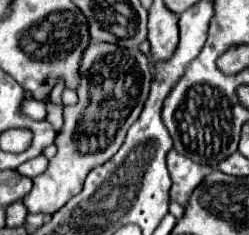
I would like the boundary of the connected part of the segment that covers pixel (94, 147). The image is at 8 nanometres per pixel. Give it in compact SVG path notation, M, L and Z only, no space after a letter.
M91 41L79 67L79 101L63 109L63 127L57 131L57 155L49 159L47 169L33 179L33 189L23 203L29 213L55 213L83 189L87 173L109 161L123 145L125 131L143 111L147 89L151 85L149 59L139 49L127 49L111 43Z

